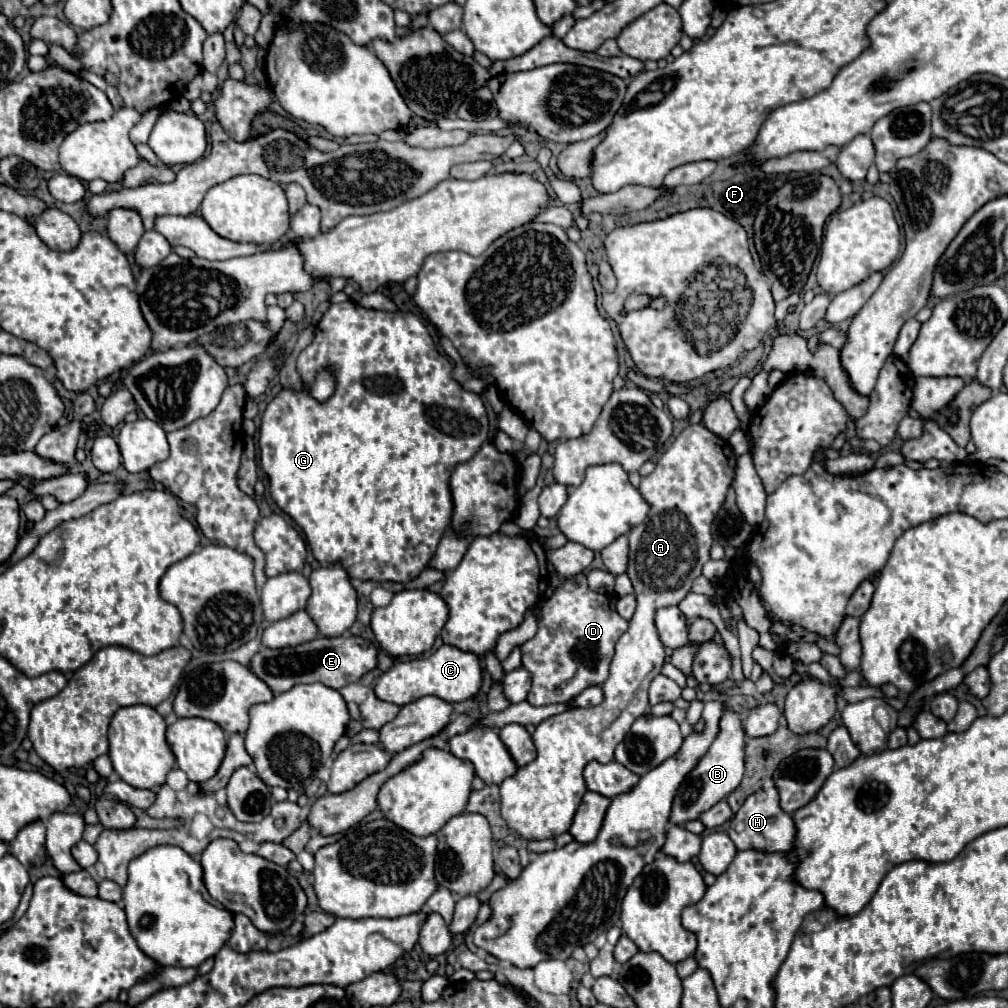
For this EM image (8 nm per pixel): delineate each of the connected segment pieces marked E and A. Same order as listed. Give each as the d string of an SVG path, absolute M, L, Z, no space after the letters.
M318 636L306 644L294 648L260 648L260 652L252 658L250 668L260 676L274 694L286 692L298 684L314 684L320 682L328 688L340 690L352 682L358 682L364 674L378 666L378 648L360 636Z
M690 424L670 444L670 448L660 456L654 472L642 478L638 490L640 490L642 498L650 504L650 512L648 512L646 520L640 526L632 528L628 534L630 562L628 562L628 570L626 570L628 578L632 580L634 592L636 592L636 612L630 620L630 628L620 636L620 640L616 644L616 654L610 664L610 676L602 684L606 698L600 706L572 708L572 712L564 712L560 716L552 716L552 718L540 722L536 726L536 732L532 734L538 756L530 764L522 766L512 778L508 778L500 784L502 818L522 838L542 840L542 838L552 838L552 836L568 832L568 828L572 824L572 816L586 792L586 782L582 778L584 766L592 760L596 760L596 762L614 760L616 744L620 744L620 740L624 740L624 736L628 734L634 720L646 712L652 670L654 670L654 676L658 676L664 666L664 646L662 646L656 626L654 626L654 612L656 612L658 604L660 604L660 608L676 606L688 594L692 580L700 576L702 566L710 558L708 556L708 550L712 546L710 524L712 524L716 512L724 504L726 490L734 478L734 464L736 464L736 454L726 440L708 432L708 428L704 428L702 424Z

